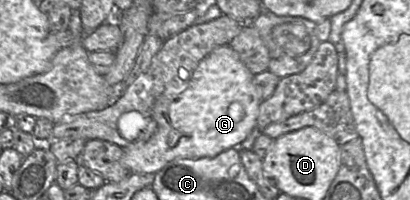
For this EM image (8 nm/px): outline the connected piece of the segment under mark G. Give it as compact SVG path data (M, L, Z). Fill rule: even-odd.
M230 44L214 49L199 63L187 89L175 96L161 95L156 100L152 110L152 116L157 122L155 133L142 146L125 148L123 165L131 173L155 175L175 159L213 158L221 152L241 144L257 127L259 107L264 101L253 82L254 76Z

